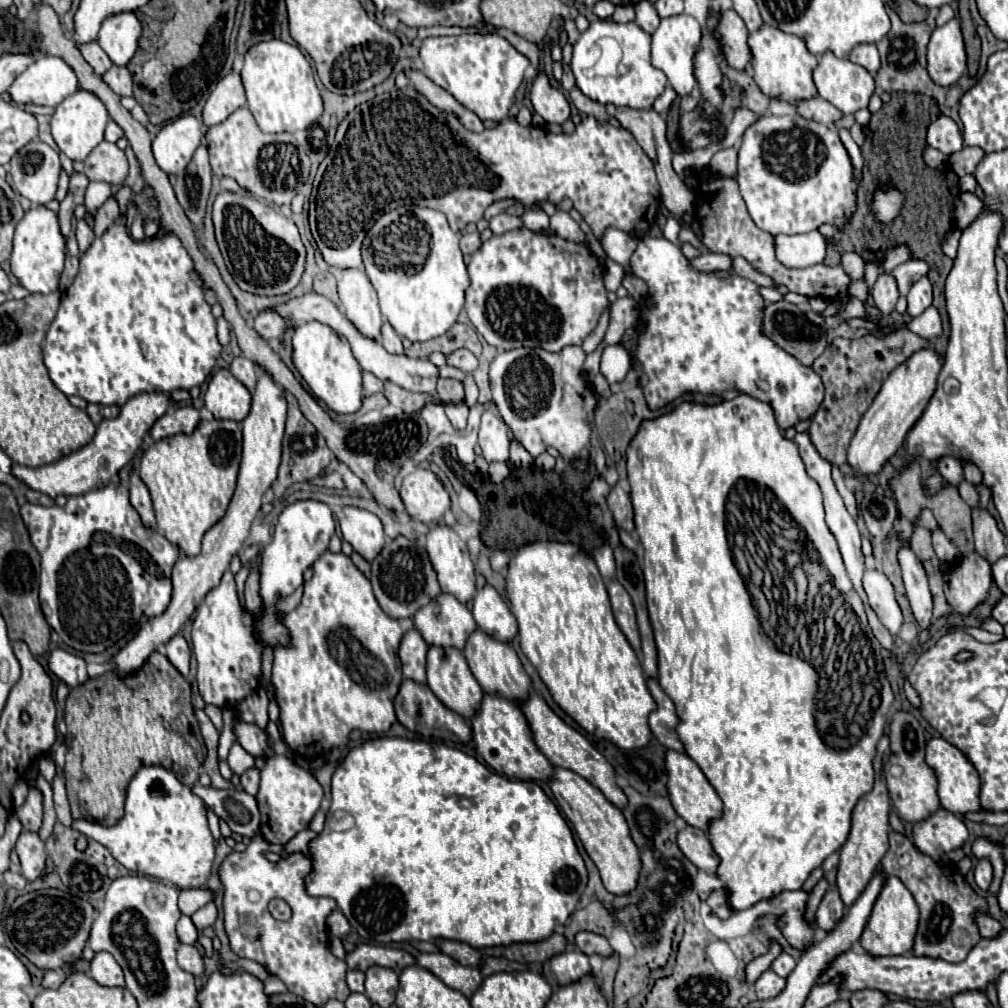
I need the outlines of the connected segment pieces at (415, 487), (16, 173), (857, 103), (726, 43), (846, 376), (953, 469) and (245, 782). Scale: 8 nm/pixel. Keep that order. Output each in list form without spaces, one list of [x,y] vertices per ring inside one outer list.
[[[417,467],[401,481],[401,501],[413,521],[433,523],[449,509],[449,493],[437,475],[429,469]]]
[[[35,139],[11,159],[11,177],[17,191],[33,205],[53,201],[61,173],[59,153],[47,143]]]
[[[831,51],[821,55],[813,71],[813,81],[817,85],[817,95],[845,115],[865,109],[875,91],[873,75],[867,69],[849,59],[839,59]]]
[[[725,9],[719,13],[719,23],[713,31],[717,43],[721,45],[721,53],[725,61],[733,69],[745,69],[751,61],[751,53],[747,47],[747,27],[743,19],[735,13],[735,9]]]
[[[909,329],[889,333],[885,339],[865,335],[861,339],[833,339],[833,343],[829,343],[823,355],[813,363],[813,369],[821,375],[825,385],[825,399],[809,427],[811,443],[825,461],[837,467],[841,467],[847,461],[849,441],[863,413],[879,393],[883,381],[897,365],[905,363],[913,353],[929,347],[931,343],[925,337],[919,337]]]
[[[944,456],[944,458],[940,458],[937,468],[951,485],[958,486],[964,480],[963,465],[955,457]]]
[[[257,765],[241,775],[241,787],[243,787],[249,795],[255,795],[255,791],[257,791],[257,787],[259,787],[259,769],[257,769]]]

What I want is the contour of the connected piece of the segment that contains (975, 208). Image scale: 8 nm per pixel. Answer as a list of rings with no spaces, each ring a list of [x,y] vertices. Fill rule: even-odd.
[[[961,193],[955,203],[955,221],[959,229],[971,225],[983,213],[983,201],[973,193]]]

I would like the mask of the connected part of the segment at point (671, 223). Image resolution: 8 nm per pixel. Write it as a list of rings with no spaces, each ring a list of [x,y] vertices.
[[[669,217],[669,219],[667,219],[667,223],[665,223],[665,227],[663,227],[663,235],[665,235],[669,241],[677,243],[677,235],[679,235],[679,223],[677,223],[677,219],[675,219],[675,217]]]

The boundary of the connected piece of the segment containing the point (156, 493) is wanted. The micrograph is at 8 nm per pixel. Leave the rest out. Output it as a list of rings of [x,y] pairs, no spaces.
[[[203,419],[191,435],[159,439],[143,453],[139,475],[153,499],[157,531],[185,555],[197,555],[203,533],[225,515],[235,489],[239,461],[241,425],[221,419]]]

